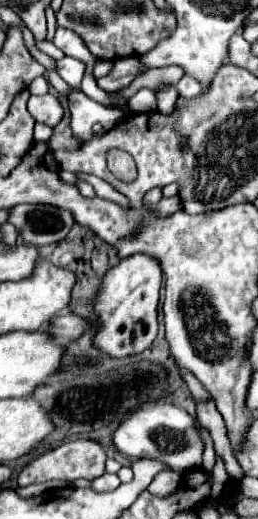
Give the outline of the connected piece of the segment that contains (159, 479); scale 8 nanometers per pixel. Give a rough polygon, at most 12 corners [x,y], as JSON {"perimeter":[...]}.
{"perimeter":[[172,470],[156,474],[148,492],[170,496],[178,488],[180,474]]}

